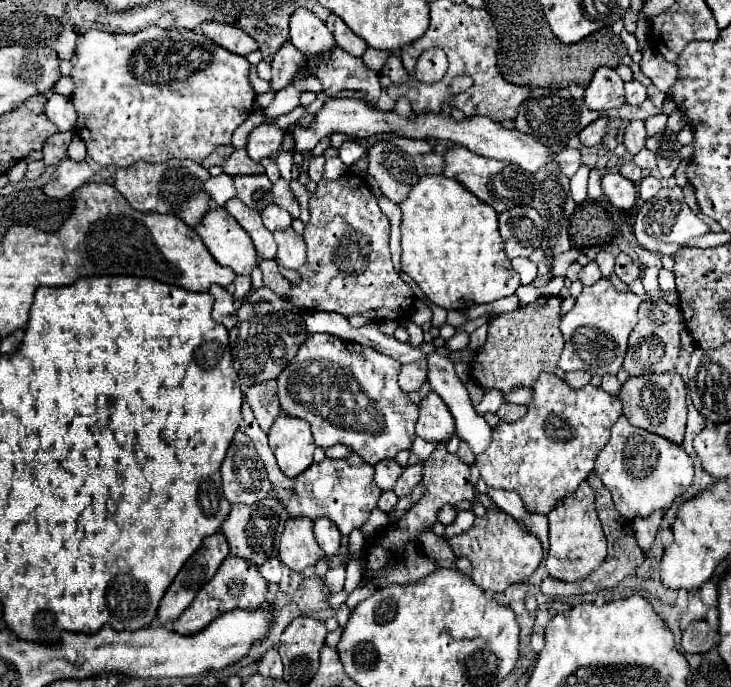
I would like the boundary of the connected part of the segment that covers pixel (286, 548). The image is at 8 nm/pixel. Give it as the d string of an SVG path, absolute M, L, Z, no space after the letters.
M307 517L289 519L285 523L279 545L281 563L297 573L303 573L307 567L313 567L323 557L325 553L321 551L313 535L313 521L309 521Z

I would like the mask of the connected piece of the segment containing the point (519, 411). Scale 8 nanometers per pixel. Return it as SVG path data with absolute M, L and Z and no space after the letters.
M503 403L503 405L499 407L497 415L499 415L499 419L501 419L501 421L517 421L517 419L521 419L521 417L525 415L525 409L527 409L527 405Z

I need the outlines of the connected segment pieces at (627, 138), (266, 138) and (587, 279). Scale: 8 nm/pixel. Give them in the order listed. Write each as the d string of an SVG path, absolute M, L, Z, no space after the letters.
M631 121L625 127L625 135L623 135L623 145L627 147L629 153L639 153L645 147L645 125L643 121Z
M259 125L251 131L249 143L247 143L247 153L253 161L261 161L265 157L273 157L285 137L285 129L277 125Z
M591 261L589 265L585 265L585 267L581 269L581 273L579 273L579 281L581 281L585 287L597 283L601 277L603 277L603 275L601 275L601 271L599 271L599 267L597 267L595 261Z

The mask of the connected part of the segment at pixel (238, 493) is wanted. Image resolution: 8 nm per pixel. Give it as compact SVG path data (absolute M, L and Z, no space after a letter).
M237 431L221 465L223 493L229 503L253 505L271 493L263 461L243 431Z

